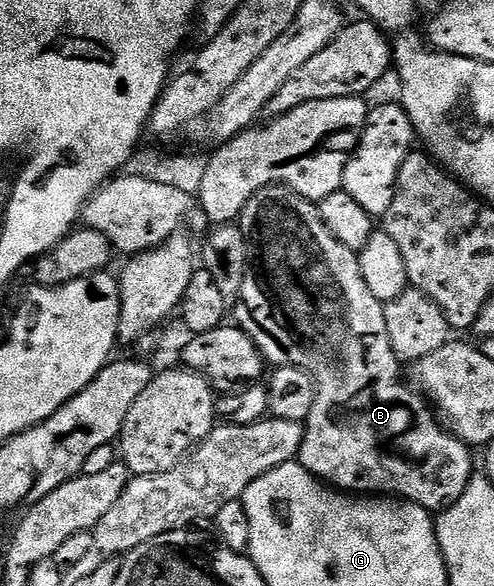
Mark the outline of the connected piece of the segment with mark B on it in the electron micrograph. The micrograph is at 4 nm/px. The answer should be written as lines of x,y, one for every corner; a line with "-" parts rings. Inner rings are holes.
265,187
257,191
242,210
240,226
246,232
246,240
250,243
250,268
244,277
240,300
241,306
246,306
246,311
239,313
236,319
237,326
241,327
244,333
248,333
248,337
252,337
267,364
274,367
299,367
307,371
314,382
314,404
312,413
304,424
306,436
300,452
302,467
312,472
323,483
343,493
369,493
374,497
407,499
409,503
420,505
431,513
444,511
447,507
456,505
456,501
460,501
460,493
468,489
468,481
476,473
474,459
470,456
471,448
443,426
435,408
413,386
410,388
402,384
403,364
392,349
392,341
388,341
388,329
384,321
386,308
383,303
376,301
376,297
372,297
368,285
364,285
356,252
340,245
340,241
336,241
336,237
328,233
317,206
311,200
300,197
291,187

